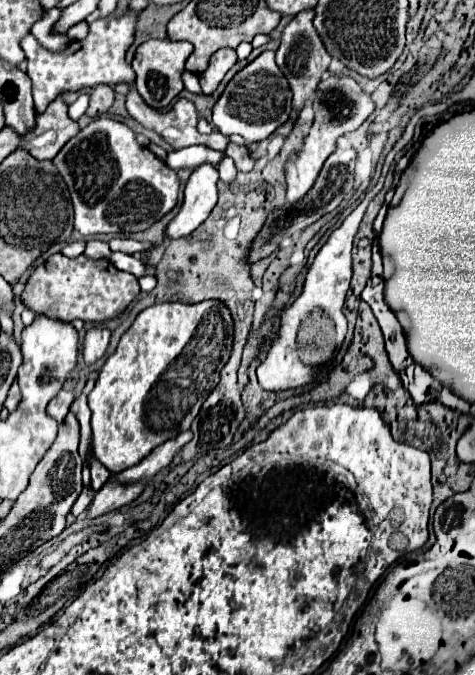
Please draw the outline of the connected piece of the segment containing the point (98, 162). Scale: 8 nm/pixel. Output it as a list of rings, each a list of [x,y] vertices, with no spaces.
[[[108,116],[94,118],[78,136],[64,144],[52,162],[70,190],[74,228],[82,236],[116,234],[120,224],[124,224],[124,232],[142,232],[170,212],[178,200],[176,172],[140,146],[126,124]]]

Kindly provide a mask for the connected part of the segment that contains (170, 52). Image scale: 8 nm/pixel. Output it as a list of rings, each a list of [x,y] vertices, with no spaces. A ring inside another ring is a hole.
[[[146,40],[136,48],[132,60],[132,68],[136,72],[136,88],[152,108],[168,106],[182,92],[184,84],[180,74],[184,70],[184,62],[190,56],[190,52],[192,52],[190,42],[174,42],[174,40]]]

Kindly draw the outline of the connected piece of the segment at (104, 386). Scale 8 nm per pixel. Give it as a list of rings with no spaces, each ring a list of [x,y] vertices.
[[[204,300],[198,304],[166,302],[154,304],[138,314],[128,332],[120,338],[120,344],[112,356],[104,362],[94,390],[88,396],[92,410],[92,452],[110,470],[122,472],[138,464],[162,442],[176,438],[182,430],[188,430],[198,416],[204,400],[218,384],[220,370],[230,358],[234,342],[234,320],[230,310],[220,300]]]

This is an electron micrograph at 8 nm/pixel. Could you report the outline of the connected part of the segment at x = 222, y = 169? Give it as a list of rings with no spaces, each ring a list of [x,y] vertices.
[[[226,156],[226,158],[218,164],[218,172],[220,172],[220,180],[222,180],[224,184],[234,184],[238,170],[236,170],[236,166],[234,166],[234,160]]]

